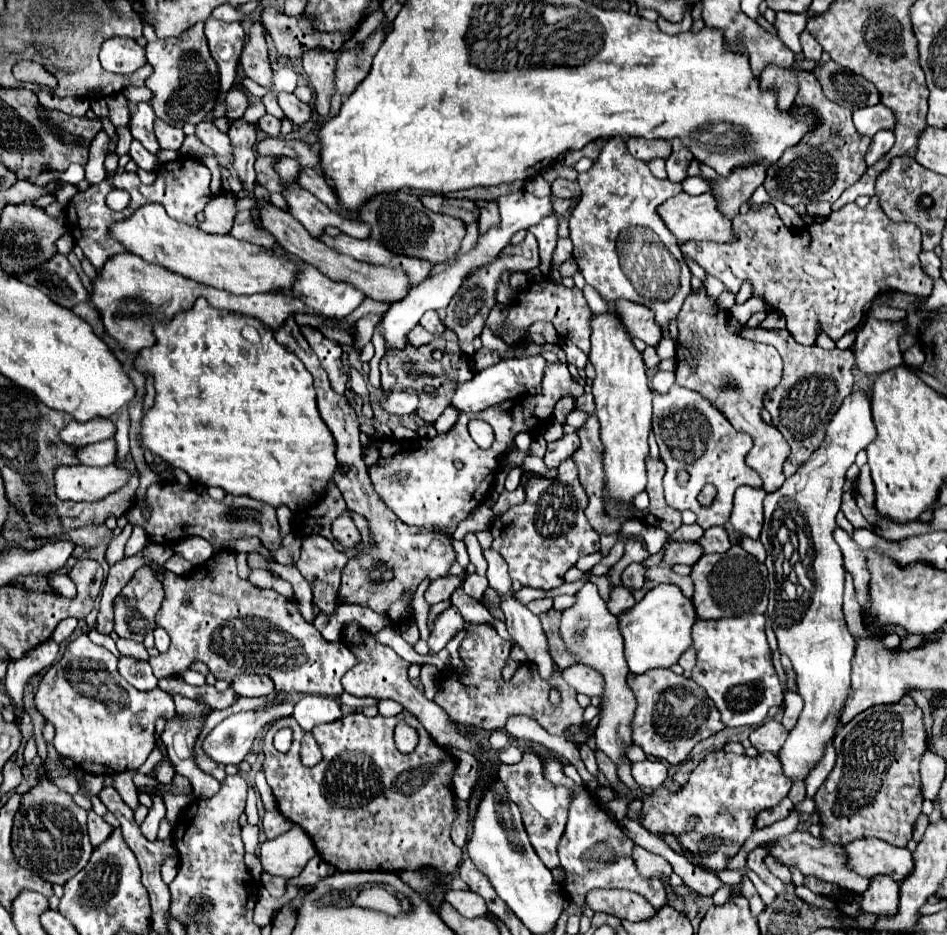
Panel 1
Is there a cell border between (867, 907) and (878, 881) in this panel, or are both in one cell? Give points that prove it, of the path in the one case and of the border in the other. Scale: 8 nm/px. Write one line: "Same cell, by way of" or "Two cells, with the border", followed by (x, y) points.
Same cell, by way of (872, 907)

